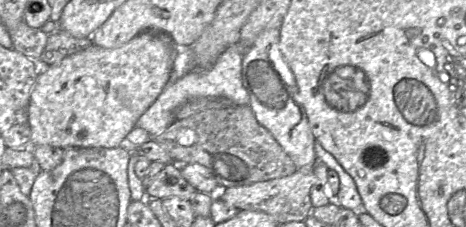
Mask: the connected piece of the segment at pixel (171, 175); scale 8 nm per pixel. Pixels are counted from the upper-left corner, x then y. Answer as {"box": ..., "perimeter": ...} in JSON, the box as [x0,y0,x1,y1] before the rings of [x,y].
{"box":[146,163,198,200],"perimeter":[[[175,163],[167,164],[146,189],[146,195],[151,199],[175,196],[189,200],[196,192],[198,191],[182,176],[178,164]]]}

